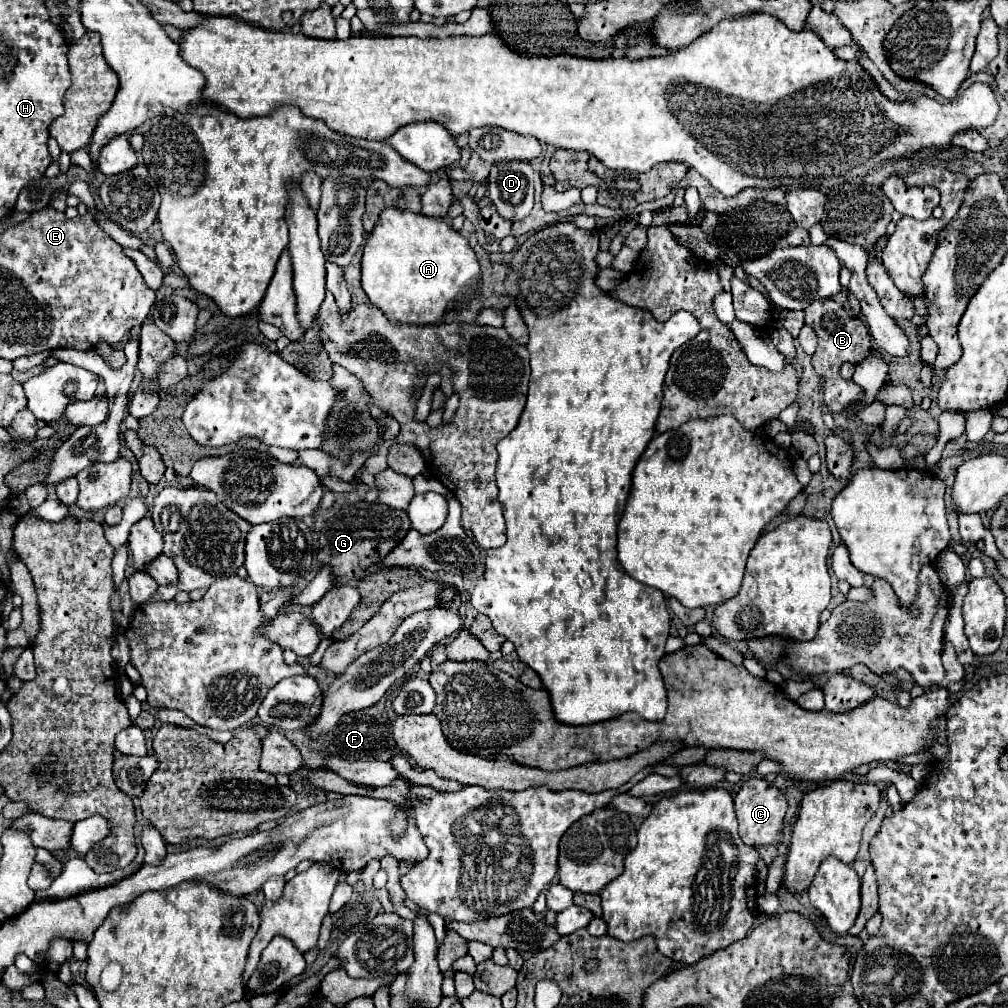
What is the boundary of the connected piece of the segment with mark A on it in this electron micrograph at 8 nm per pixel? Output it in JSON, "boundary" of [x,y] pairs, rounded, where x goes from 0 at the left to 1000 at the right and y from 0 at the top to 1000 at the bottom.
{"boundary":[[[382,206],[370,226],[370,230],[364,234],[364,240],[362,240],[362,246],[360,246],[360,256],[358,256],[358,284],[366,296],[368,302],[372,302],[374,306],[378,306],[386,317],[390,319],[400,319],[400,321],[430,321],[434,317],[439,315],[439,312],[453,300],[463,300],[463,294],[469,292],[467,286],[473,284],[475,280],[475,272],[477,272],[477,266],[475,266],[475,260],[473,260],[473,254],[471,250],[467,248],[465,240],[455,232],[451,230],[441,218],[430,218],[430,216],[424,216],[422,212],[410,212],[410,210],[402,210],[402,208],[394,208],[394,206]]]}

